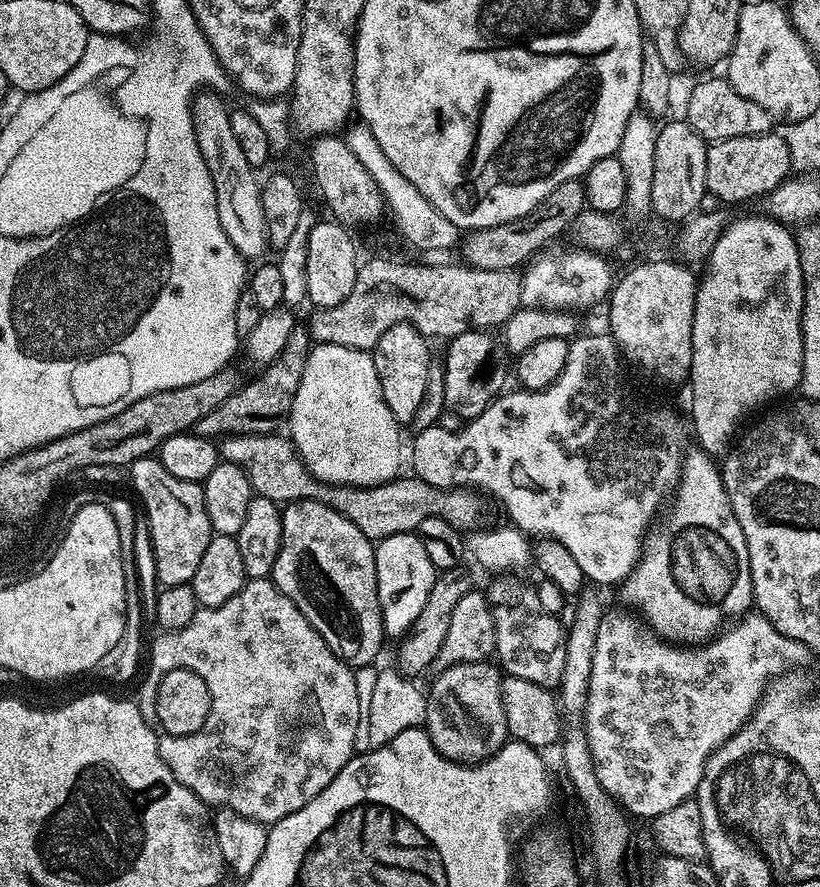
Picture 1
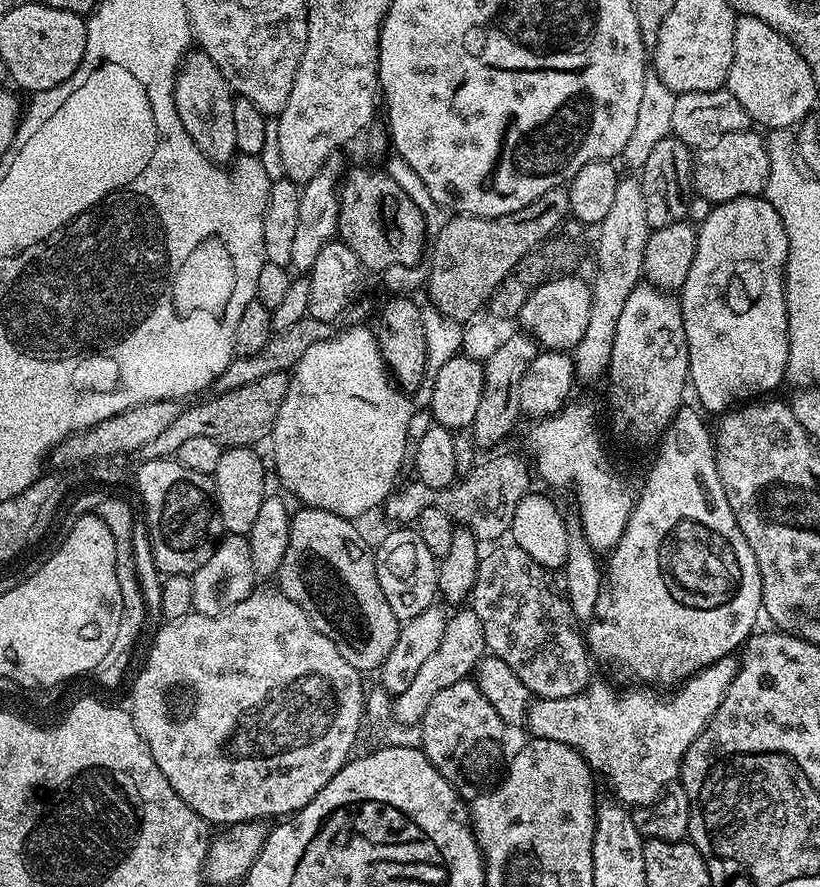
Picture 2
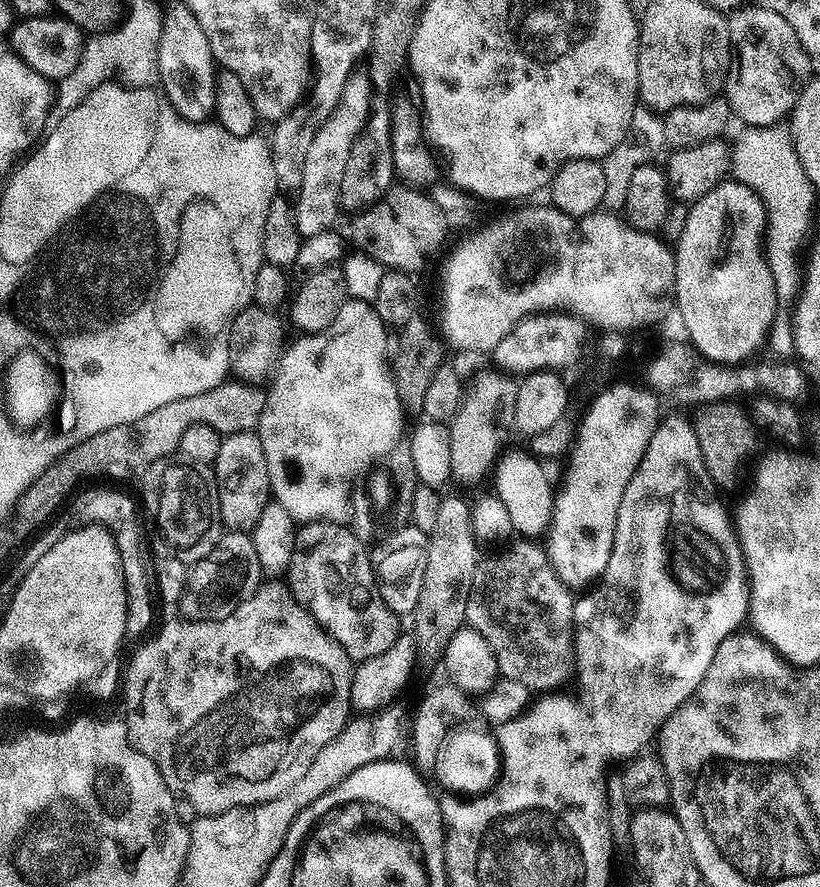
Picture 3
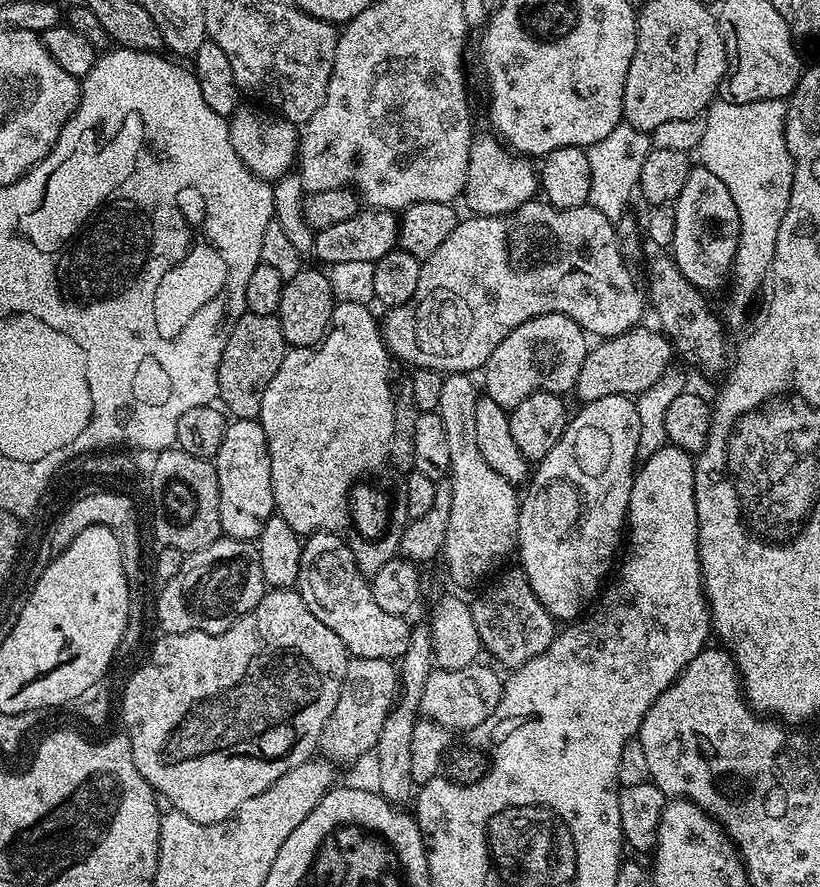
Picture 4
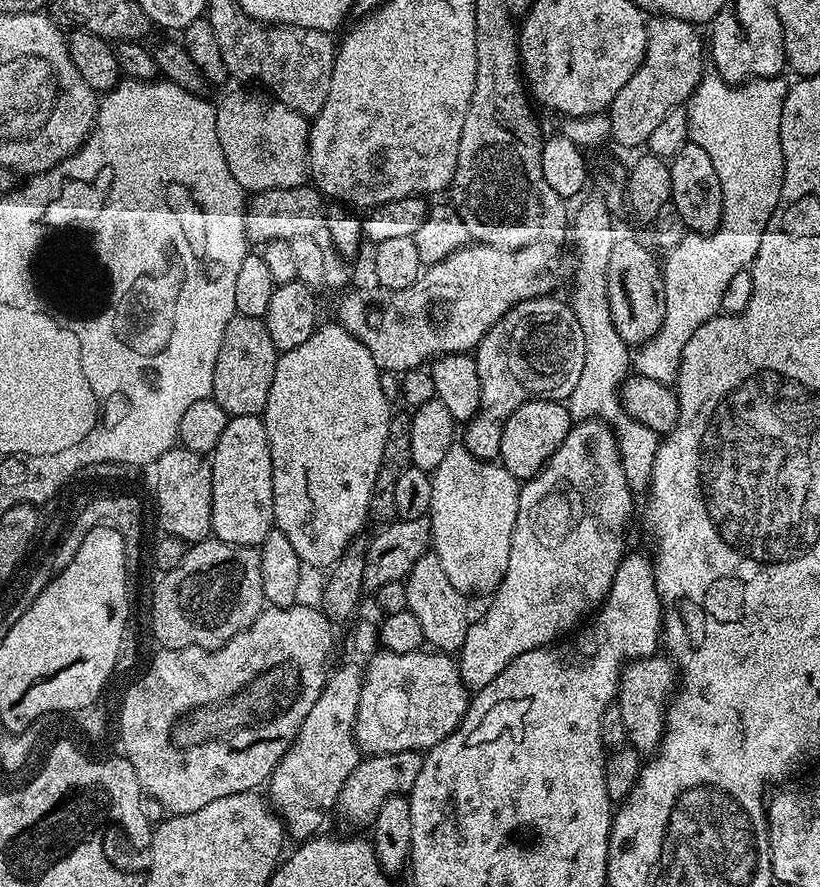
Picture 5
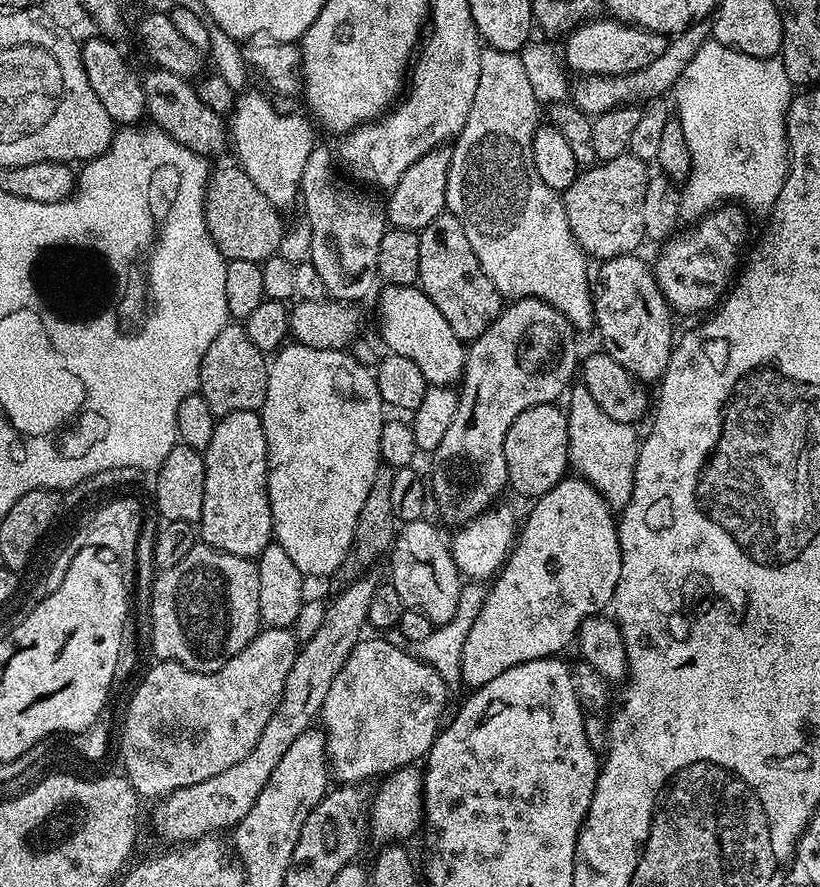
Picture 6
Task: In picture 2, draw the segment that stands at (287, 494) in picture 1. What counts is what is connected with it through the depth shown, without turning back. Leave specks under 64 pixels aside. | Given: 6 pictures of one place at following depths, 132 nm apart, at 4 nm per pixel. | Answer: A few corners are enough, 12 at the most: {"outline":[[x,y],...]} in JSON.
{"outline":[[496,456],[446,488],[397,487],[397,525],[437,508],[477,541],[503,541],[529,491],[527,459]]}

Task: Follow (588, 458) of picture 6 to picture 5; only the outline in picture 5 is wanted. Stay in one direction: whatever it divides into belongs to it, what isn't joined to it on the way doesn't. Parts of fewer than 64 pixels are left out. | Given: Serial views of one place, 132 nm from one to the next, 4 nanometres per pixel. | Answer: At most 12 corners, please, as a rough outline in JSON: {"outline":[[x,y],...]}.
{"outline":[[614,322],[584,324],[586,362],[568,395],[576,422],[615,432],[622,470],[643,493],[661,437],[631,420],[618,391],[630,346]]}

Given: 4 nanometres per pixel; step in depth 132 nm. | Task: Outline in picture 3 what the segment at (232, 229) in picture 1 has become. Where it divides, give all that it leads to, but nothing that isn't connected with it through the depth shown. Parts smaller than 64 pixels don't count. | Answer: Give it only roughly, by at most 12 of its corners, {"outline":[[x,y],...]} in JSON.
{"outline":[[187,3],[163,9],[160,87],[179,116],[216,111],[210,42]]}

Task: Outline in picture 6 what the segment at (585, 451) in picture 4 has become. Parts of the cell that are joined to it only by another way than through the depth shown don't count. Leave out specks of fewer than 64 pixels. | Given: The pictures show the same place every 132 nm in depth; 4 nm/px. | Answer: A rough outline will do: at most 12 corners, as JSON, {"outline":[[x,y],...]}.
{"outline":[[572,474],[535,497],[470,626],[469,689],[563,653],[622,574]]}

